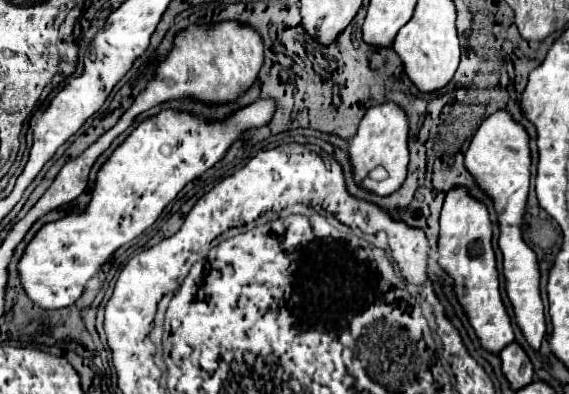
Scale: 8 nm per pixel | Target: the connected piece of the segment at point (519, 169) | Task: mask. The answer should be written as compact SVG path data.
M497 110L491 114L475 132L471 138L469 150L465 152L465 170L473 176L475 184L483 194L487 194L495 206L497 212L497 224L499 224L499 248L503 252L503 276L505 276L505 292L509 296L509 302L515 312L515 322L519 330L523 332L527 344L533 350L539 350L541 340L545 336L545 308L539 294L539 266L535 252L523 242L521 238L521 224L523 224L523 212L529 192L529 180L531 180L531 152L529 152L529 136L513 122L511 114L507 110Z

